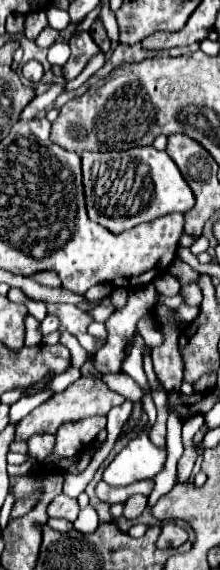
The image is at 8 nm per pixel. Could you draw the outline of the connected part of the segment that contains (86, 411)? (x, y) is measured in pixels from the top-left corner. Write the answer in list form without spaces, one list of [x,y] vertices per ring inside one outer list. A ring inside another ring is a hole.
[[[80,377],[78,381],[74,381],[66,391],[56,393],[50,401],[46,401],[44,405],[40,405],[38,409],[34,409],[30,415],[26,415],[18,427],[16,427],[16,439],[28,441],[32,435],[36,433],[56,433],[58,427],[62,423],[68,421],[78,421],[84,417],[92,417],[92,415],[106,415],[112,407],[122,405],[126,399],[114,391],[110,391],[106,387],[106,383],[102,379],[96,377]]]

